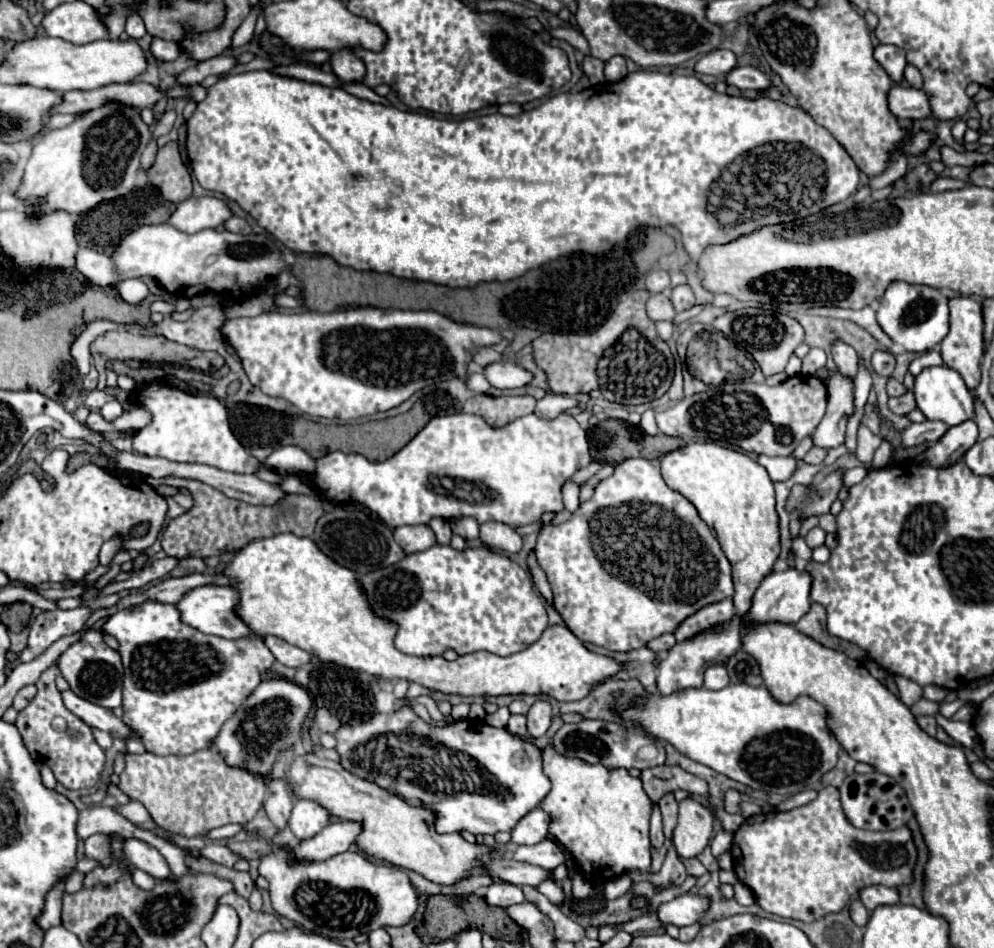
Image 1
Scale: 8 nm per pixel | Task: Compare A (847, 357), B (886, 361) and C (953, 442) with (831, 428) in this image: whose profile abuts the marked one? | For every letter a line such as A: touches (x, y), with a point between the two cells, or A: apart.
A: touches (843, 374)
B: apart
C: apart

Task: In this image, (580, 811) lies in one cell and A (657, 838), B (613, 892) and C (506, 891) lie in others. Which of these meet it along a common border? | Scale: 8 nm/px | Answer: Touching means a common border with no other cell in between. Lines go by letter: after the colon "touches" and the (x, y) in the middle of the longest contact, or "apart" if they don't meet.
A: touches (649, 826)
B: touches (614, 877)
C: apart

